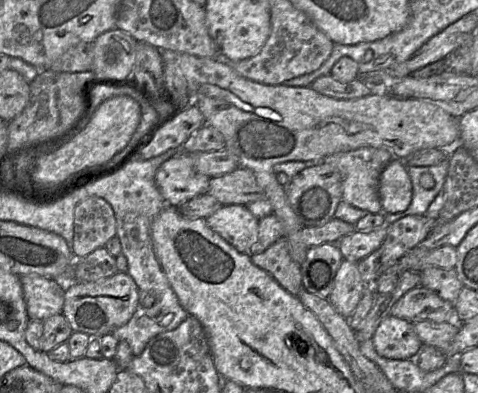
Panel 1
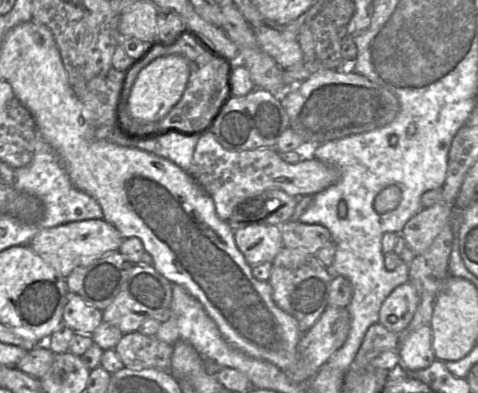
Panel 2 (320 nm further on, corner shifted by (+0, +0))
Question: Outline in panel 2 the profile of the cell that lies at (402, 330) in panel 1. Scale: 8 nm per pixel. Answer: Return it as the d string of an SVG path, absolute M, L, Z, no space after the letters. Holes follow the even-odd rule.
M430 325L421 326L411 333L397 353L410 370L418 371L429 367L436 360Z

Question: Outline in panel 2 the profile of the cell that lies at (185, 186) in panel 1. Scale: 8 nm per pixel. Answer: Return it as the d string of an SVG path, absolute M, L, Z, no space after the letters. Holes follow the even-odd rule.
M211 131L199 138L190 174L213 199L217 216L230 224L234 224L235 219L244 214L248 203L261 199L259 195L266 191L280 190L299 199L305 195L315 195L340 179L340 172L335 166L313 157L298 164L289 164L280 158L275 148L227 150Z

